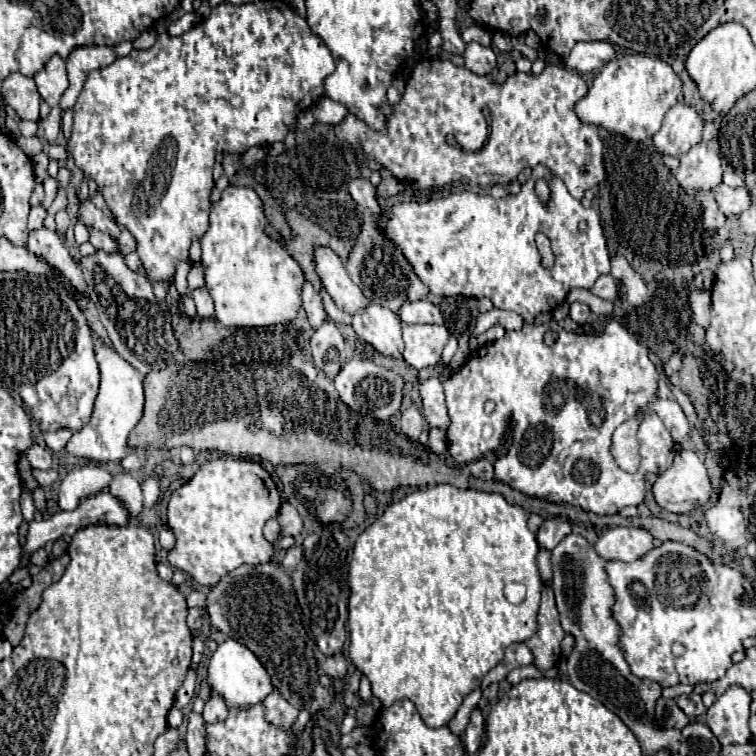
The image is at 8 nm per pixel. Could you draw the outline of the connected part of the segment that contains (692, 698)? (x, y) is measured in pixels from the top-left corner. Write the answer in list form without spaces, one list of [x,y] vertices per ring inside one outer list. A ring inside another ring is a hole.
[[[698,693],[680,695],[680,697],[676,699],[676,703],[678,703],[678,707],[690,717],[690,721],[696,721],[702,713],[706,713],[706,707],[704,707],[704,703],[702,703],[702,699],[700,699]]]

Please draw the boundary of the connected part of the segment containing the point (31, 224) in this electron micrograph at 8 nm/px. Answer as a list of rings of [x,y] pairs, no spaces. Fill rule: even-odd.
[[[32,207],[30,215],[28,215],[28,229],[30,231],[36,231],[36,229],[42,229],[42,221],[46,217],[46,209],[44,207]]]

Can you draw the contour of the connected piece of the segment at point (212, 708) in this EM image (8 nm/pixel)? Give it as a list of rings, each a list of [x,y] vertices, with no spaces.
[[[212,693],[210,699],[204,705],[204,721],[206,723],[216,723],[216,721],[224,721],[224,717],[228,715],[228,707],[224,703],[224,699],[218,693]]]

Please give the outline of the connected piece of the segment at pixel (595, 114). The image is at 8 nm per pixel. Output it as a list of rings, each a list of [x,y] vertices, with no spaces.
[[[624,55],[604,65],[584,101],[576,103],[576,115],[584,123],[594,123],[632,141],[648,141],[654,133],[658,133],[666,111],[680,99],[682,79],[668,63],[658,57]]]

